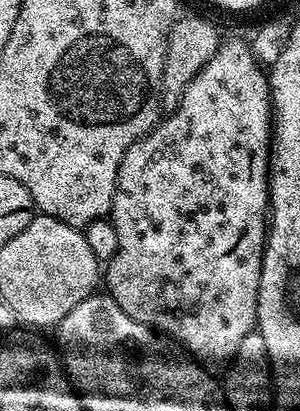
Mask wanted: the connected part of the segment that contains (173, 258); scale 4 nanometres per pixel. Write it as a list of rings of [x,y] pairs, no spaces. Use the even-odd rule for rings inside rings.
[[[225,38],[214,57],[210,57],[210,61],[206,61],[206,65],[190,81],[190,85],[186,85],[178,109],[164,115],[149,135],[134,141],[134,145],[130,145],[122,157],[122,165],[118,165],[118,181],[110,212],[110,220],[118,235],[118,249],[116,255],[106,263],[102,275],[103,282],[108,282],[107,294],[120,306],[122,313],[134,317],[134,321],[145,323],[169,340],[177,344],[180,342],[193,360],[209,368],[235,359],[238,345],[242,345],[248,333],[256,330],[258,281],[262,277],[264,242],[268,236],[268,176],[274,134],[272,86],[268,83],[268,77],[269,72],[256,60],[251,46],[245,40],[243,43],[240,39]]]

